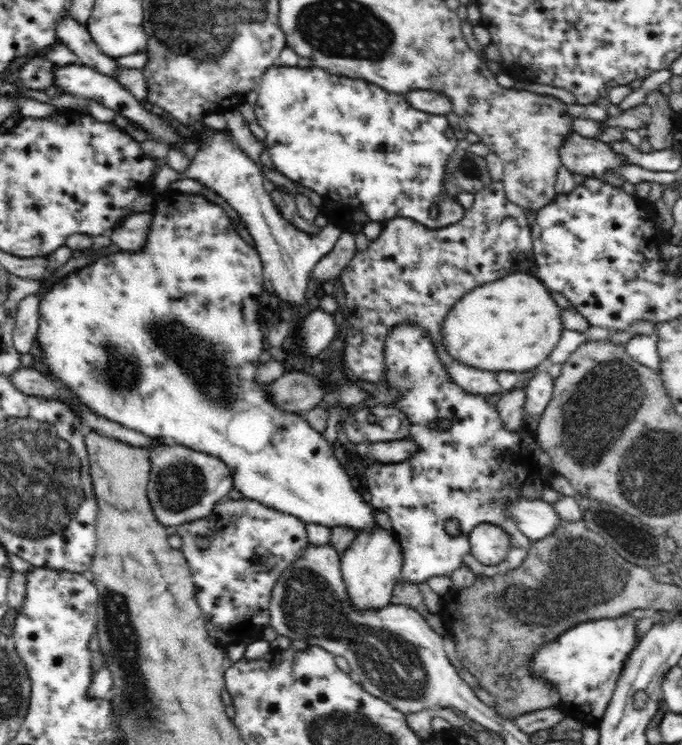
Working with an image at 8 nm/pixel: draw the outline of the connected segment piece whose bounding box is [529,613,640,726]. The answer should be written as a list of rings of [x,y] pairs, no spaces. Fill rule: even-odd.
[[[628,613],[613,619],[577,624],[560,633],[553,641],[540,645],[531,656],[529,670],[534,675],[532,679],[544,680],[558,691],[561,698],[559,707],[568,720],[596,726],[604,718],[621,670],[640,640],[636,636],[637,621]]]

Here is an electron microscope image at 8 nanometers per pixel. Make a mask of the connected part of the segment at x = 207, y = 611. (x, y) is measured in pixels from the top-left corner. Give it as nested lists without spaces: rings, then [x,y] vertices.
[[[246,497],[220,499],[204,518],[181,524],[176,530],[182,538],[180,550],[192,573],[195,597],[202,609],[206,630],[218,640],[228,640],[228,644],[232,642],[232,632],[240,628],[244,630],[250,626],[264,626],[266,622],[269,624],[272,586],[278,576],[304,554],[310,543],[304,521]]]

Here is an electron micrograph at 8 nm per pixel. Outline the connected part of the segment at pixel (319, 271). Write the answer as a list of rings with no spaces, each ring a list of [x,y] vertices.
[[[344,230],[334,248],[314,266],[311,278],[318,284],[326,284],[331,282],[331,279],[339,277],[358,252],[355,250],[355,243],[355,236],[348,230]]]

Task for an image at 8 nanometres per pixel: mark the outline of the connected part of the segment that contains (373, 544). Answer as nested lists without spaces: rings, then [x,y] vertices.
[[[376,526],[358,532],[352,544],[342,553],[340,561],[344,586],[353,608],[364,612],[388,606],[396,583],[401,578],[402,567],[402,549],[394,531]]]

